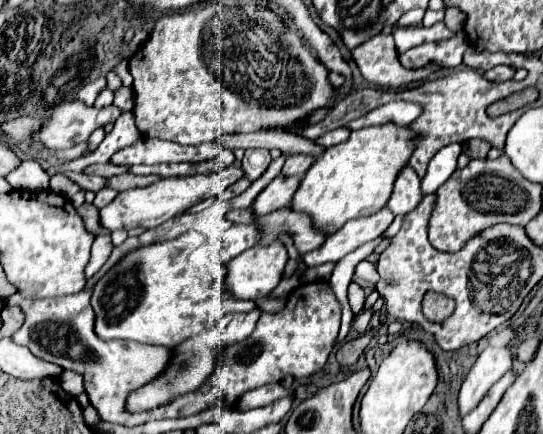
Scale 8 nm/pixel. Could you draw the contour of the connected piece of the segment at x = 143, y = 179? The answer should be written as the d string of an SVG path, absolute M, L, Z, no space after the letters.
M124 172L124 174L120 174L120 176L108 178L108 184L106 184L106 186L122 192L122 190L128 190L128 188L148 186L148 184L152 184L152 182L158 182L158 180L160 180L160 176L154 176L154 174L150 174L150 176L136 176L136 174L132 174L132 172Z

